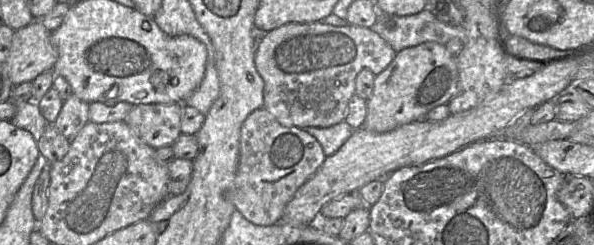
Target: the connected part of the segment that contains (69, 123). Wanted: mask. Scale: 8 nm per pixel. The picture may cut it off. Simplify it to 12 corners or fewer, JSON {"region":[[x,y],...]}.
{"region":[[71,95],[53,123],[71,140],[89,122],[89,103]]}

